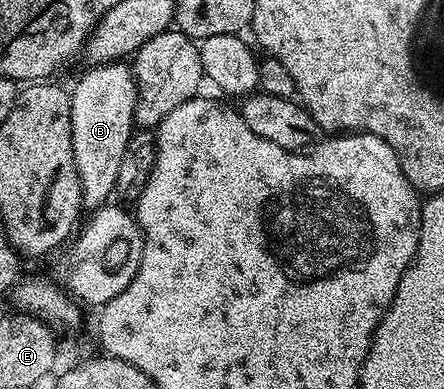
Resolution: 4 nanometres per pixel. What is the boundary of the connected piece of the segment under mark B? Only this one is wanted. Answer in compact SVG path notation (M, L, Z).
M126 62L95 64L75 82L70 92L72 106L72 154L82 187L82 207L87 213L111 203L115 195L120 162L131 136L136 131L134 111L138 101L138 83Z

